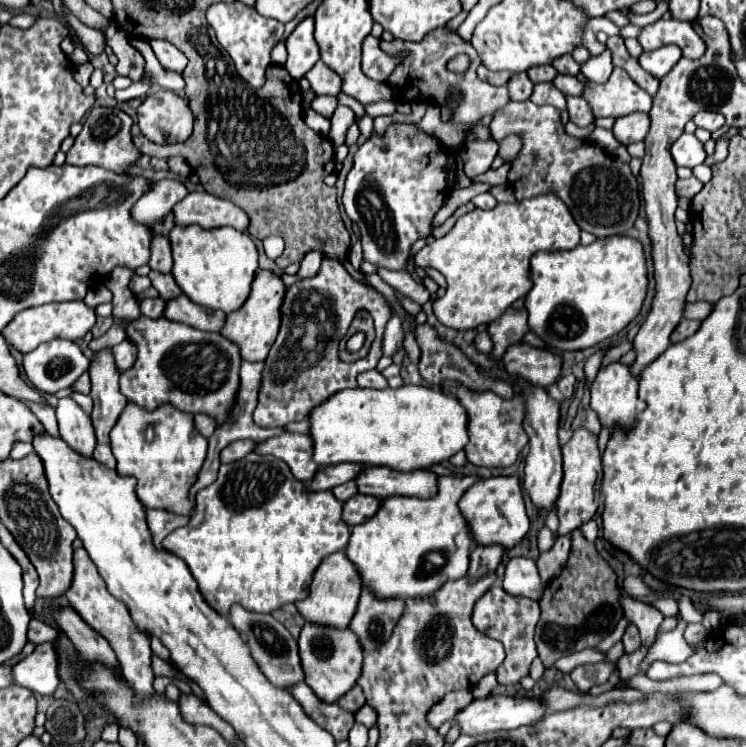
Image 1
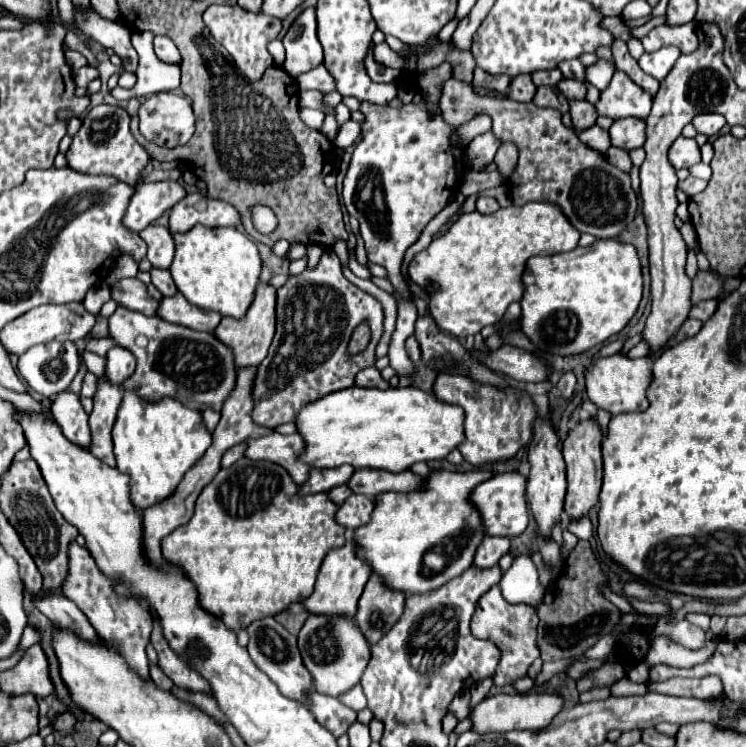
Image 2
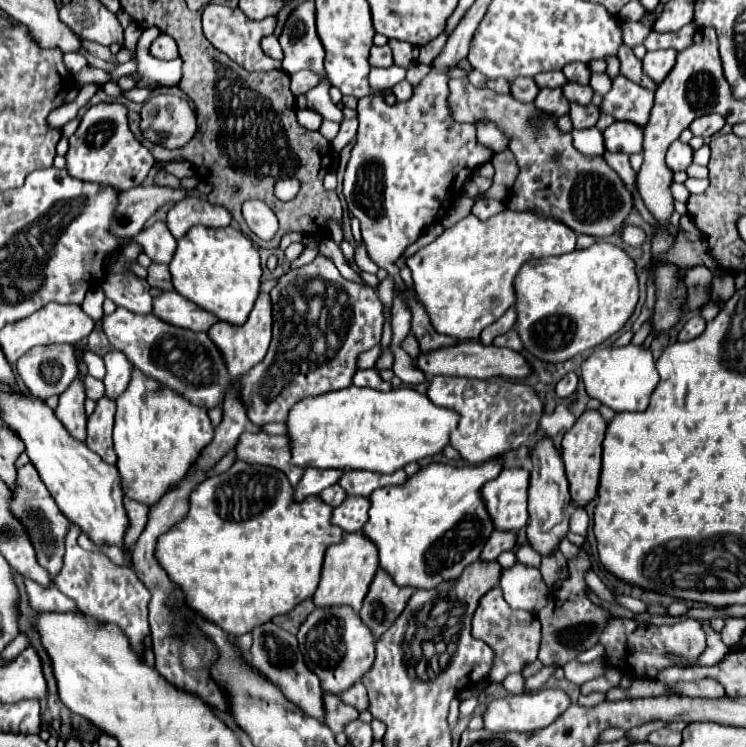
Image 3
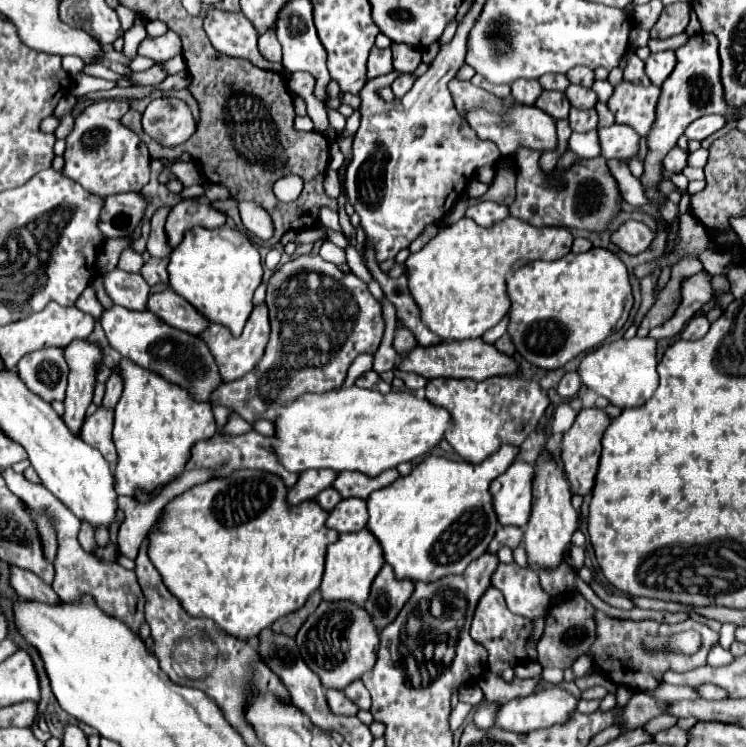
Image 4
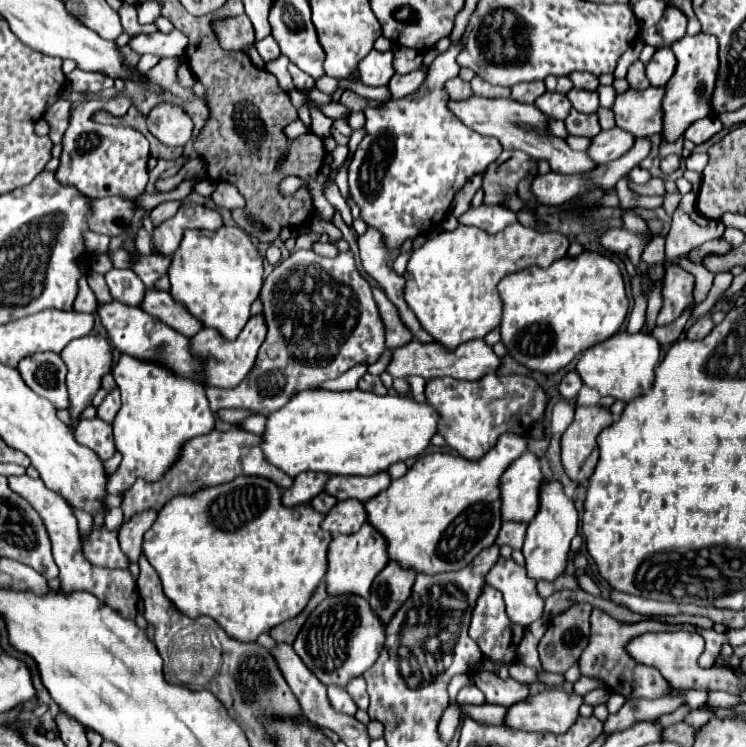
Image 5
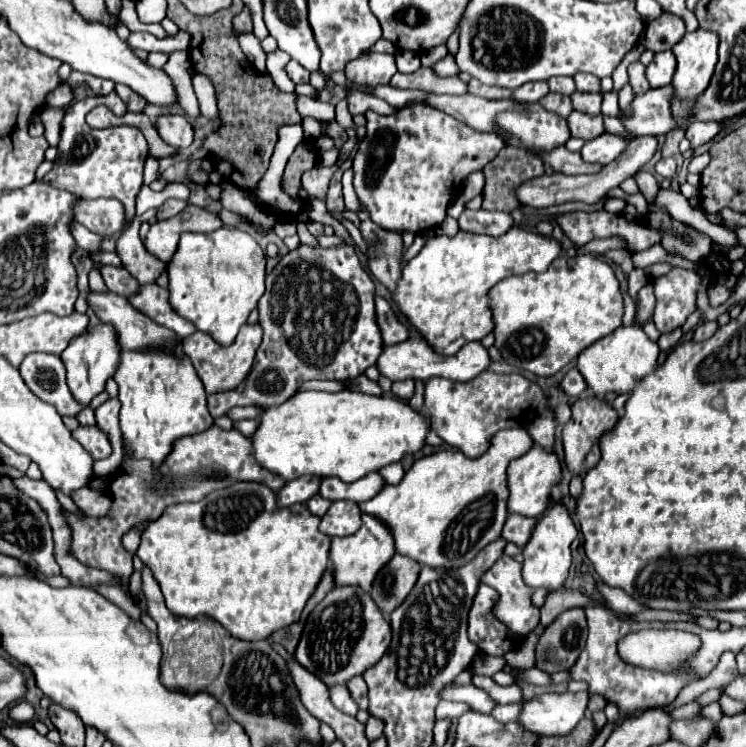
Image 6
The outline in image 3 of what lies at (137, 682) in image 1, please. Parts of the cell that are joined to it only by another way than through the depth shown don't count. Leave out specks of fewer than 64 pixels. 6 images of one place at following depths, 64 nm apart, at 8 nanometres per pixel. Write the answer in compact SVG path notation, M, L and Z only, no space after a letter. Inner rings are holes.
M72 526L66 536L66 554L64 554L64 568L58 574L56 588L72 598L76 606L90 614L90 618L98 618L100 622L112 622L120 626L120 630L130 638L130 646L138 650L138 654L144 656L144 638L150 634L148 624L148 602L150 602L150 590L140 582L140 578L134 574L132 568L122 568L112 564L106 556L92 554L88 550L82 550L76 544L80 530L78 526Z

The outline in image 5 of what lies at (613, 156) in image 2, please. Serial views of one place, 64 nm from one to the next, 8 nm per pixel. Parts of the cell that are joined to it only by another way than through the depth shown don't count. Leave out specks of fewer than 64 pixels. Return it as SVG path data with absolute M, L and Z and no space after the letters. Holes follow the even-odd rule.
M622 176L616 184L616 194L618 194L619 207L627 208L658 208L662 204L662 196L640 196L630 188L630 176Z

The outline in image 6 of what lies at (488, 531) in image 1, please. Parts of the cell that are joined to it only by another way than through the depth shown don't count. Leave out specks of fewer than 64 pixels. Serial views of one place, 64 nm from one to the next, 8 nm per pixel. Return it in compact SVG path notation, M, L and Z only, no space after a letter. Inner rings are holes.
M534 444L524 456L516 458L508 466L508 514L522 514L528 518L540 516L552 498L552 490L560 480L560 462L552 452L546 452L542 446Z

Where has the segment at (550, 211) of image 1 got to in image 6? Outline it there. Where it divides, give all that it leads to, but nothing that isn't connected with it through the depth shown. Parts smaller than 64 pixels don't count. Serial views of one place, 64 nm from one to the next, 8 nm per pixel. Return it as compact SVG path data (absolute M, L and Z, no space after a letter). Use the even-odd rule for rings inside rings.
M518 226L498 238L464 230L454 236L432 236L402 268L402 278L392 300L398 312L424 334L438 354L452 356L464 344L482 340L494 330L494 316L488 298L492 286L514 274L542 272L560 254L562 244L556 238L528 232Z

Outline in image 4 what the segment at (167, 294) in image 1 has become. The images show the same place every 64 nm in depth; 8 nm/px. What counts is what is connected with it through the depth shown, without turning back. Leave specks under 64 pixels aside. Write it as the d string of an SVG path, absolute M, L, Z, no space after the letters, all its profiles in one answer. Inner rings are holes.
M150 258L144 266L142 266L142 276L144 280L154 286L154 284L168 284L168 272L166 272L168 260L158 260L158 258Z

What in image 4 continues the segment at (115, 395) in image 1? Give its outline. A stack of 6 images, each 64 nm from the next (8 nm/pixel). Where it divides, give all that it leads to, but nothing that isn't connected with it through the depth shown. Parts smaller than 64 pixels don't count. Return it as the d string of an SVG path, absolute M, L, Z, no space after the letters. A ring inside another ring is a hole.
M98 406L98 410L84 420L80 438L92 448L100 450L102 456L114 466L116 448L112 442L112 418L114 418L114 410L106 410L106 406Z

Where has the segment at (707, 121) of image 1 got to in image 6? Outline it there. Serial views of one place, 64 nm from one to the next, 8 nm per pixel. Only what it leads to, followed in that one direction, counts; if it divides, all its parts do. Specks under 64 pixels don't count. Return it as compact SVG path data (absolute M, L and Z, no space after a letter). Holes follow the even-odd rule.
M692 122L686 130L686 138L690 140L692 148L698 148L712 140L720 132L720 128L722 126L718 122Z

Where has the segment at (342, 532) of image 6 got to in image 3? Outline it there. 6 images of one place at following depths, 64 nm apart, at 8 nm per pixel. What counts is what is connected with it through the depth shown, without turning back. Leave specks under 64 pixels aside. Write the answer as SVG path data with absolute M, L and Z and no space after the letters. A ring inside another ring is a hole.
M348 496L342 502L342 506L334 508L332 522L340 526L344 532L360 532L360 528L368 520L368 510L370 510L370 498Z

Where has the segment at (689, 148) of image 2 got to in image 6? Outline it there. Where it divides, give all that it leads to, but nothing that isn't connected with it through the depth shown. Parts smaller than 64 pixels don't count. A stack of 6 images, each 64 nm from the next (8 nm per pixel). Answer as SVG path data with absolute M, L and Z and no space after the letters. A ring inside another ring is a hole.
M662 158L658 164L656 164L656 172L664 178L672 178L674 172L676 172L676 160L674 158Z

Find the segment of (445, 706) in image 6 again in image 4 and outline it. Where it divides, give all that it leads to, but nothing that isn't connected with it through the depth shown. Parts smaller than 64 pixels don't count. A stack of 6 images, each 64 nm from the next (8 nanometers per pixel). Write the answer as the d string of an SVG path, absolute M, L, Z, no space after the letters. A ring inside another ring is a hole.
M488 704L488 706L478 706L476 710L476 726L478 728L490 728L494 724L494 714L498 710L498 704Z

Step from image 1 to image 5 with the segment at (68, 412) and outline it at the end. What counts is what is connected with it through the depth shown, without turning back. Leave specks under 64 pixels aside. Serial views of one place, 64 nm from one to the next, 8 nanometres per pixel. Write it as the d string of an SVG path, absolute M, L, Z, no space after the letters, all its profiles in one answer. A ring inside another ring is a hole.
M88 334L86 338L78 338L74 342L70 342L66 346L66 350L60 352L62 360L68 366L68 376L66 376L66 384L68 384L68 396L70 396L70 418L72 422L80 420L80 414L86 406L92 404L92 398L96 394L96 390L100 388L100 380L104 374L110 372L110 362L112 362L112 354L110 354L110 344L106 338L102 336L92 336Z

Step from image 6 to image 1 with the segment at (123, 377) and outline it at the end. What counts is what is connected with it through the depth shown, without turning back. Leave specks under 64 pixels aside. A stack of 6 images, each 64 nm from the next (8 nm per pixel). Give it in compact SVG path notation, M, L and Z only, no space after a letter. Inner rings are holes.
M128 404L110 432L110 444L118 462L118 474L138 480L136 494L148 510L170 510L172 514L192 516L194 502L190 502L190 486L196 482L206 458L208 440L194 430L194 418L190 414L174 410L172 406L144 412Z

